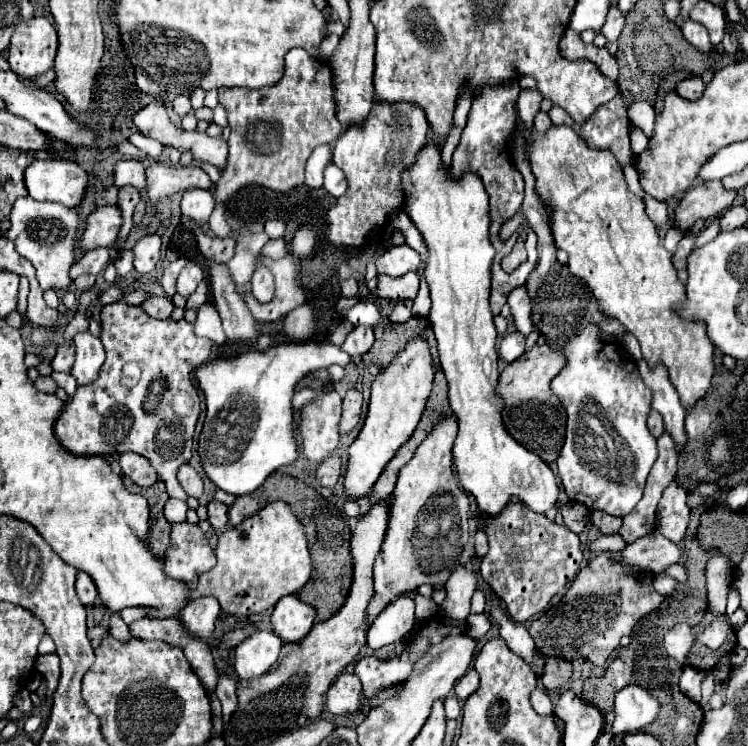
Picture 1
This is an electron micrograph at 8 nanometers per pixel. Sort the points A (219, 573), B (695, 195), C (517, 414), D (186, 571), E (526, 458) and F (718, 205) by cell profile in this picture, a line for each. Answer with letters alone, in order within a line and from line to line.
A
B F
C
D
E

